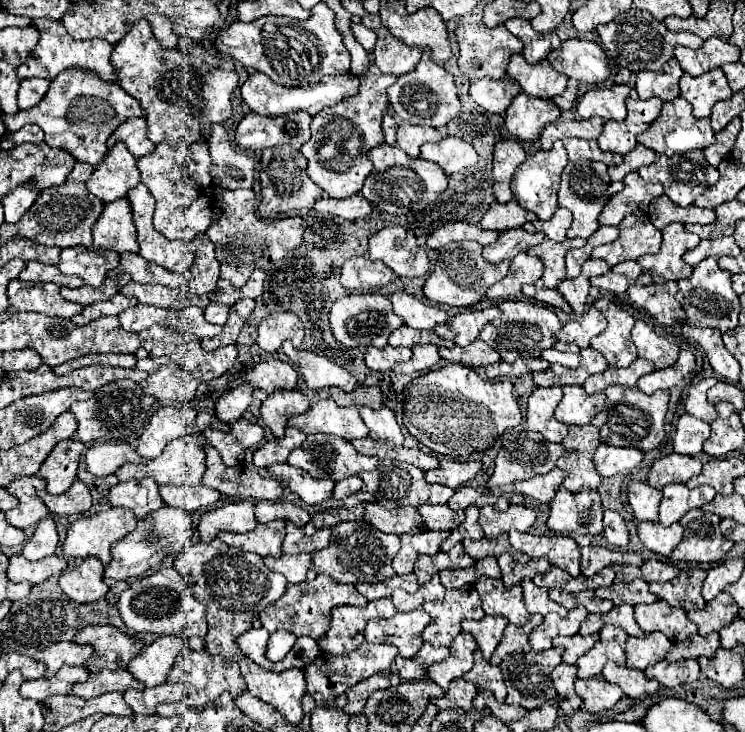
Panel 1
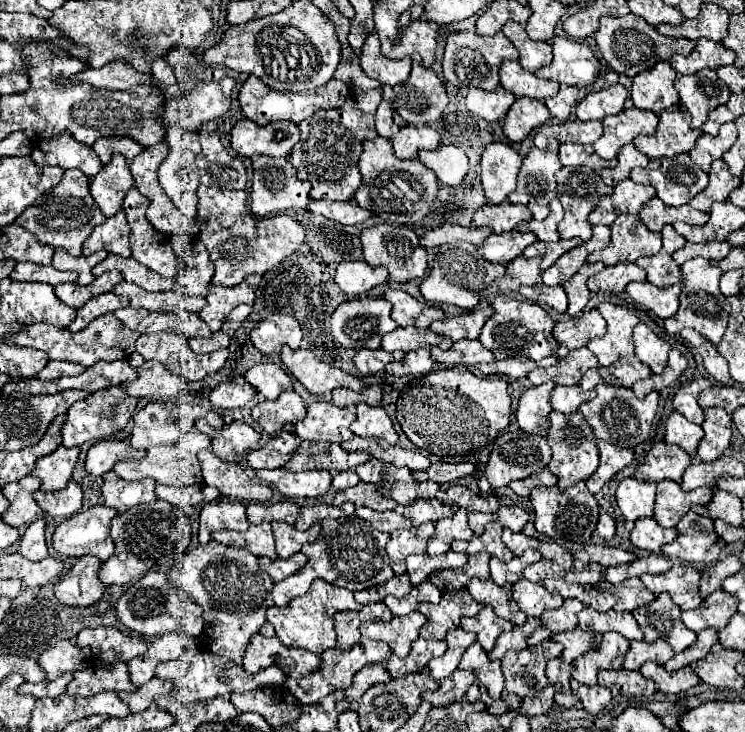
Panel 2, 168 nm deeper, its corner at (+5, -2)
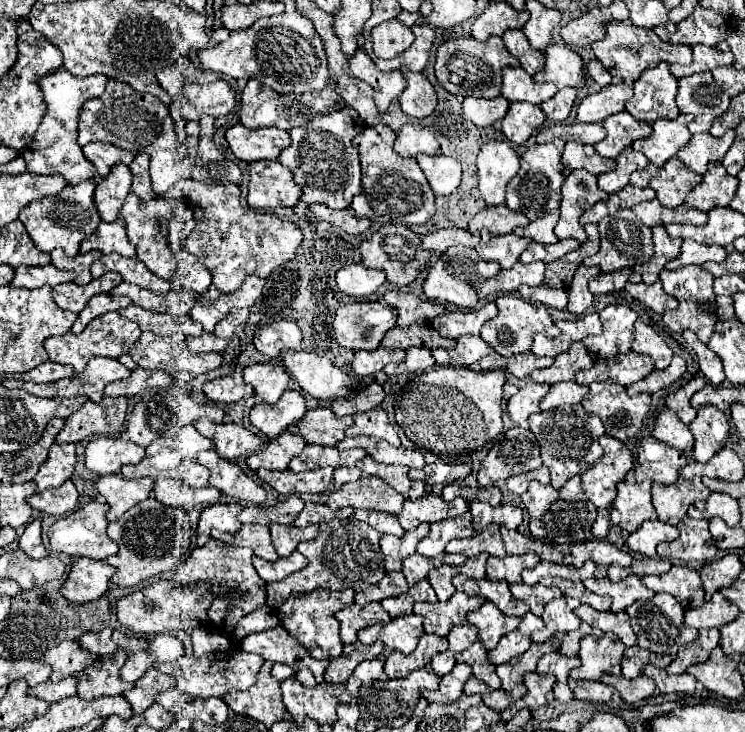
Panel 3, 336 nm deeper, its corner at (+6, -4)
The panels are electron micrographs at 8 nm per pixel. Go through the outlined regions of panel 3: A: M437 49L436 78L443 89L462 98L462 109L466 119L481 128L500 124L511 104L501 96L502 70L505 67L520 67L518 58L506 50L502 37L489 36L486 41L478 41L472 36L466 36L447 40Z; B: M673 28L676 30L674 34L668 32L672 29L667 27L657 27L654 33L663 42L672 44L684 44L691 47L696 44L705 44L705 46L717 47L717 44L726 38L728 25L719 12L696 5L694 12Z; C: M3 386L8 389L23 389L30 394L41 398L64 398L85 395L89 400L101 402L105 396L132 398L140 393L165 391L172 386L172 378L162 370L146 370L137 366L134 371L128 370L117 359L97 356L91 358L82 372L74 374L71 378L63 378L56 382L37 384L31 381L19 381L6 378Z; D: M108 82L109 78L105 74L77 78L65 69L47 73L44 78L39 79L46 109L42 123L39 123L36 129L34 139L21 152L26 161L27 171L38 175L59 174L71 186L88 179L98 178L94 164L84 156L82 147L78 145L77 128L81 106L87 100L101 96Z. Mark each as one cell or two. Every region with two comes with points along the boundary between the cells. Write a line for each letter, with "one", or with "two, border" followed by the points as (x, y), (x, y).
A: two, border (500, 96), (482, 98), (467, 95), (462, 98)
B: one
C: two, border (132, 371), (127, 377), (111, 382), (103, 390), (105, 395)
D: one

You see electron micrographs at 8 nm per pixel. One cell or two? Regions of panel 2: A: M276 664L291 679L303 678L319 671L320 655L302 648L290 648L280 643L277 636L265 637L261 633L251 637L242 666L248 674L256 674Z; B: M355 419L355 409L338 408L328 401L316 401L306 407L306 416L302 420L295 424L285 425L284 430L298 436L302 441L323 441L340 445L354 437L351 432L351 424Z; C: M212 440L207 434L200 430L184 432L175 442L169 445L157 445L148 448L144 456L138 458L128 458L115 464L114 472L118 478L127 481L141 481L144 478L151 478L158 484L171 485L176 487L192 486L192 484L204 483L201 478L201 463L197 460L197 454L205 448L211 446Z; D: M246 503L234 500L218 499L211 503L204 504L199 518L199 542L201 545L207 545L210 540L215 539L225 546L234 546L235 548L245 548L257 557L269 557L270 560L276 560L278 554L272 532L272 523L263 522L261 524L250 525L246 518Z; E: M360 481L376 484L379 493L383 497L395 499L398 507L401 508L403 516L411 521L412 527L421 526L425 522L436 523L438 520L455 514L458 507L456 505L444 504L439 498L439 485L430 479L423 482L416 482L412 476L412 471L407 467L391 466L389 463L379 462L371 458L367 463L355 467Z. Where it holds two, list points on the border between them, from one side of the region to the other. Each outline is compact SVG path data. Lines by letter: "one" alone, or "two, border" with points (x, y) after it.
A: one
B: one
C: one
D: two, border (249, 524), (244, 530), (216, 530), (211, 535), (212, 538)
E: two, border (438, 496), (436, 495), (428, 499), (415, 498), (401, 508)

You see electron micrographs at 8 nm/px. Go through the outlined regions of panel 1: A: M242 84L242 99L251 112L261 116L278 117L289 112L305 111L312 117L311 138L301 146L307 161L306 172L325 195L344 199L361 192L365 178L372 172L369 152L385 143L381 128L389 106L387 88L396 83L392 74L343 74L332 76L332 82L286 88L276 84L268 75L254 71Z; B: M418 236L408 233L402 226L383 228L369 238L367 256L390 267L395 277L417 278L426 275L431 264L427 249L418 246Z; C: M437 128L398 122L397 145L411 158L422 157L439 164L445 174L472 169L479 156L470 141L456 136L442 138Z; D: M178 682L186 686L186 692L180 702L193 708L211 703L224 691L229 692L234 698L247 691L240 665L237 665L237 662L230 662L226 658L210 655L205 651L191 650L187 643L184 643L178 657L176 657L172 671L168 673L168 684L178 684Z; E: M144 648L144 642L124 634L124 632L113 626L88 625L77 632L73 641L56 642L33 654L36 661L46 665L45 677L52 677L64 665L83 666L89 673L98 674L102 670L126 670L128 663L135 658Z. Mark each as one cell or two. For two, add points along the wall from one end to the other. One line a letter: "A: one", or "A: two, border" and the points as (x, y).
A: two, border (360, 76), (355, 94), (334, 105), (324, 107), (313, 117)
B: one
C: two, border (442, 139), (424, 143), (420, 147), (421, 156)
D: one
E: two, border (73, 641), (80, 644), (89, 644), (92, 647), (92, 651), (87, 657), (85, 664)

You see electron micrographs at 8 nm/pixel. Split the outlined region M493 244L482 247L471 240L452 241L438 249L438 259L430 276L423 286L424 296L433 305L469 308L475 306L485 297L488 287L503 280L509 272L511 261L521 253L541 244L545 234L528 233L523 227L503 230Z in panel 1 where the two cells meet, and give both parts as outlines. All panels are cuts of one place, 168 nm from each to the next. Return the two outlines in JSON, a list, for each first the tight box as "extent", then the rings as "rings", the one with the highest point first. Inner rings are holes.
[{"extent":[483,227,546,264],"rings":[[[523,227],[503,230],[493,244],[483,247],[483,257],[487,262],[500,264],[503,261],[512,261],[515,256],[541,244],[546,238],[545,234],[536,232],[528,233]]]},{"extent":[423,240,511,308],"rings":[[[471,240],[452,241],[438,249],[438,259],[423,286],[424,296],[433,305],[469,308],[485,297],[488,287],[503,280],[509,272],[511,261],[500,264],[487,262],[483,257],[483,247]]]}]

